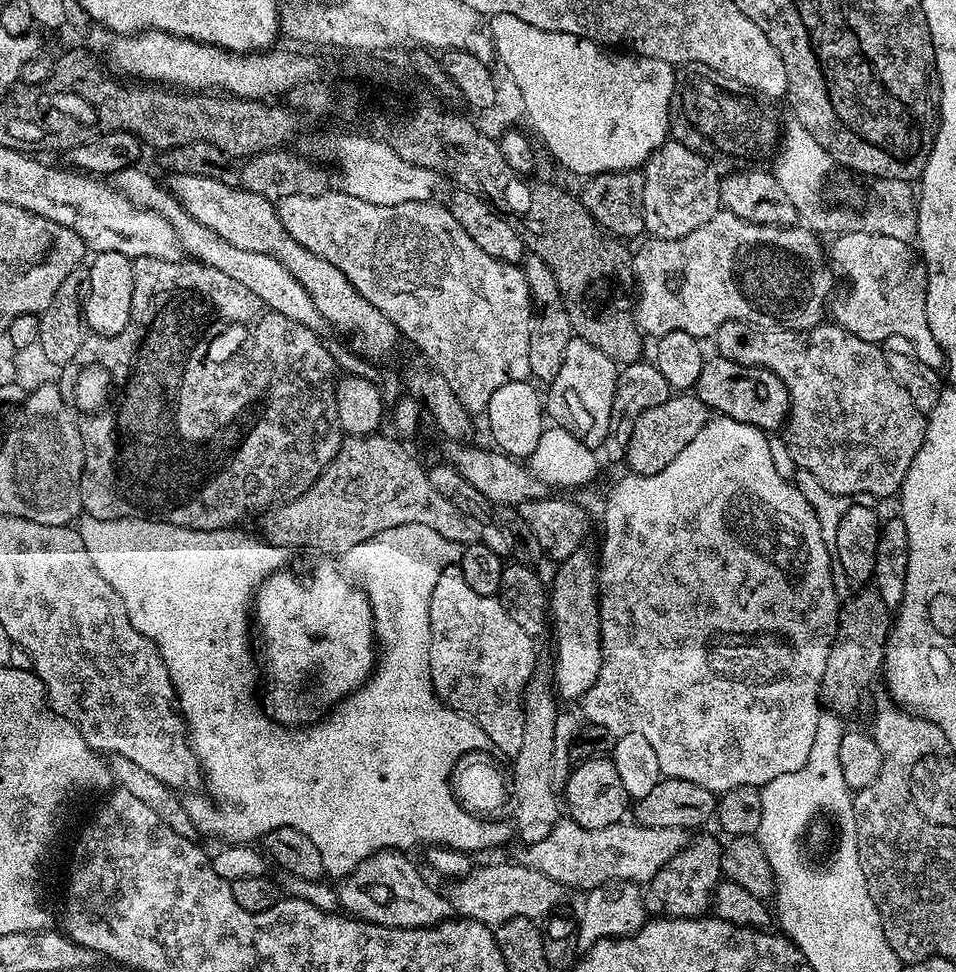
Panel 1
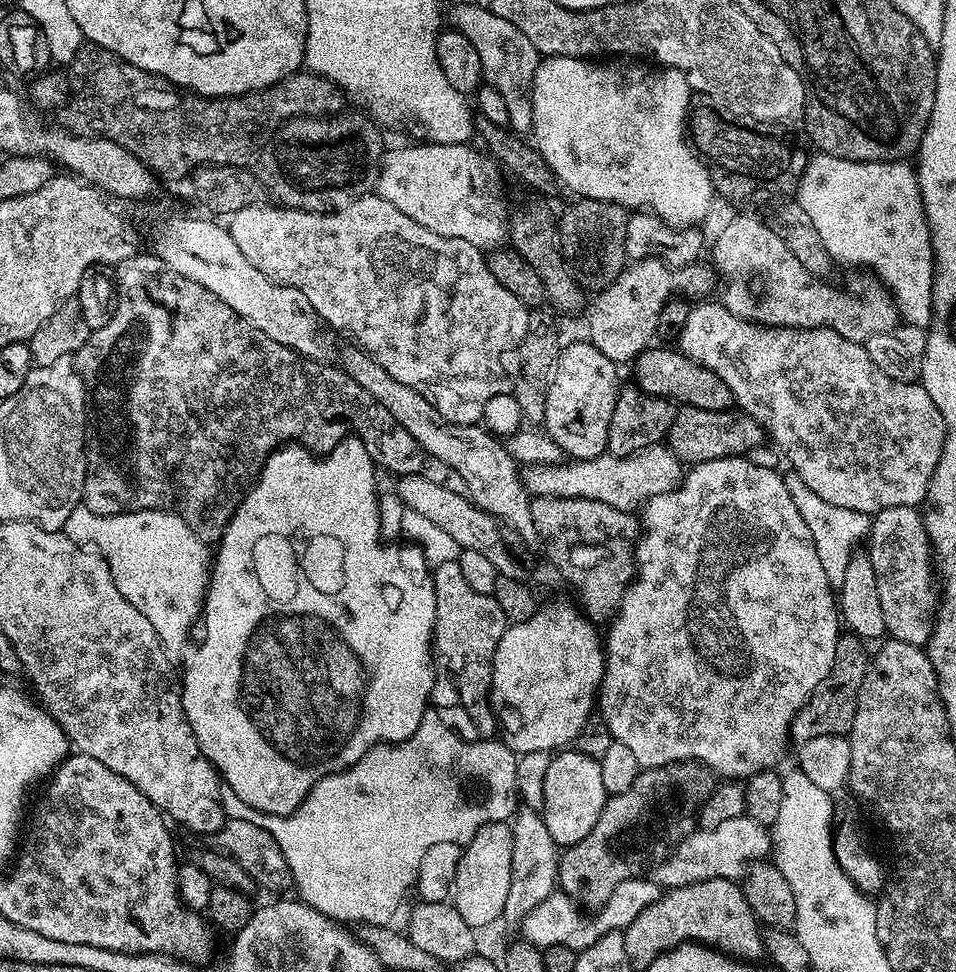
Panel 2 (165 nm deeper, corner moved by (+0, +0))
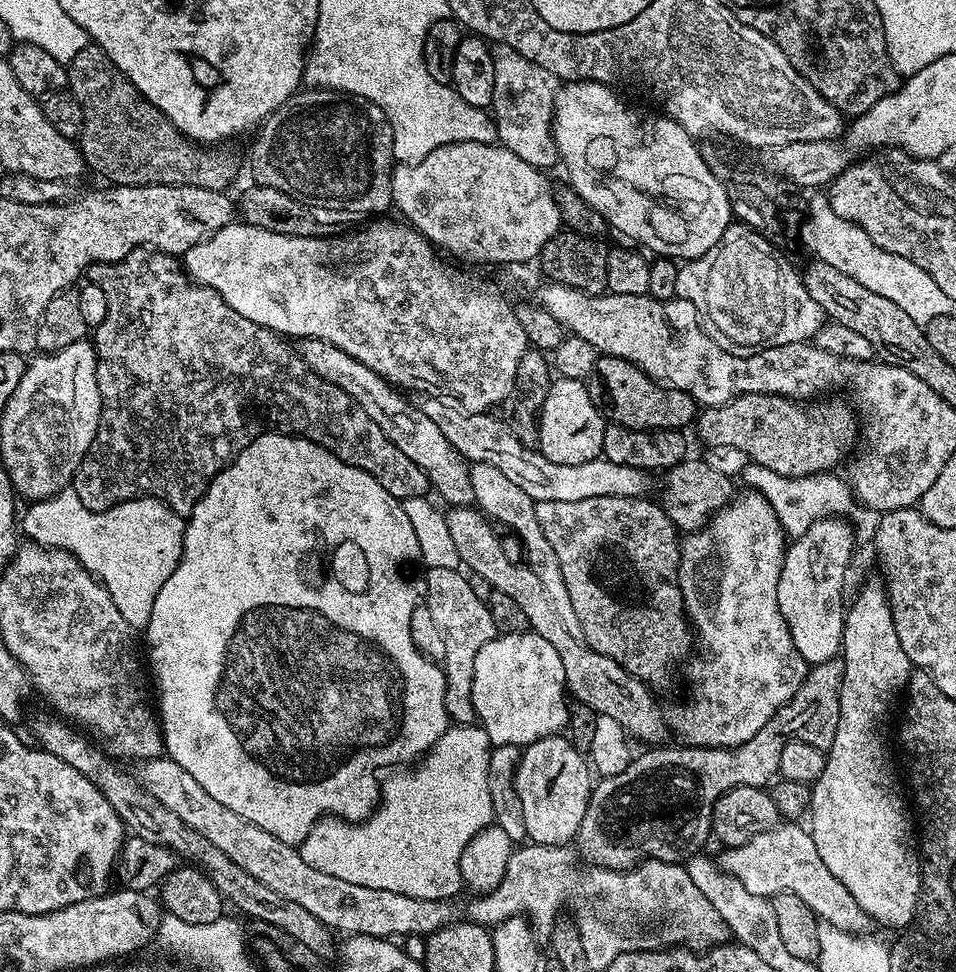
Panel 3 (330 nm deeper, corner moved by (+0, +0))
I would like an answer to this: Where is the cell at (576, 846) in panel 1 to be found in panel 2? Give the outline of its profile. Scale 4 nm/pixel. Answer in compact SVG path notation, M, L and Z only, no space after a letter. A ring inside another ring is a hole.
M745 814L729 818L717 828L694 830L651 869L650 876L664 890L690 886L694 882L706 882L710 878L739 881L751 865L765 859L772 851L769 829Z

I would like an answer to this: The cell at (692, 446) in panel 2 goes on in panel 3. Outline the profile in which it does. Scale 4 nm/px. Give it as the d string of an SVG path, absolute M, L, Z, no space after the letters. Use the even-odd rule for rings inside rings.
M742 394L725 404L705 407L694 421L694 429L696 428L697 434L700 435L702 445L709 448L734 446L735 449L744 450L751 463L760 464L766 470L774 470L774 474L782 474L786 478L813 476L819 472L839 469L838 466L843 462L844 455L846 460L849 453L857 447L858 437L862 432L857 413L847 399L846 401L828 399L832 398L813 399L809 406L788 396Z

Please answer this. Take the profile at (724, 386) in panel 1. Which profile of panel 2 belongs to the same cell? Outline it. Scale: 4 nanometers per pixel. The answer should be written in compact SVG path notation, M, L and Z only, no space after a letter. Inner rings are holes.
M649 346L636 357L635 387L649 392L651 396L660 396L663 400L673 401L680 406L691 406L702 410L731 409L734 401L726 382L722 382L718 374L706 370L706 366L694 362L675 347L672 348Z

